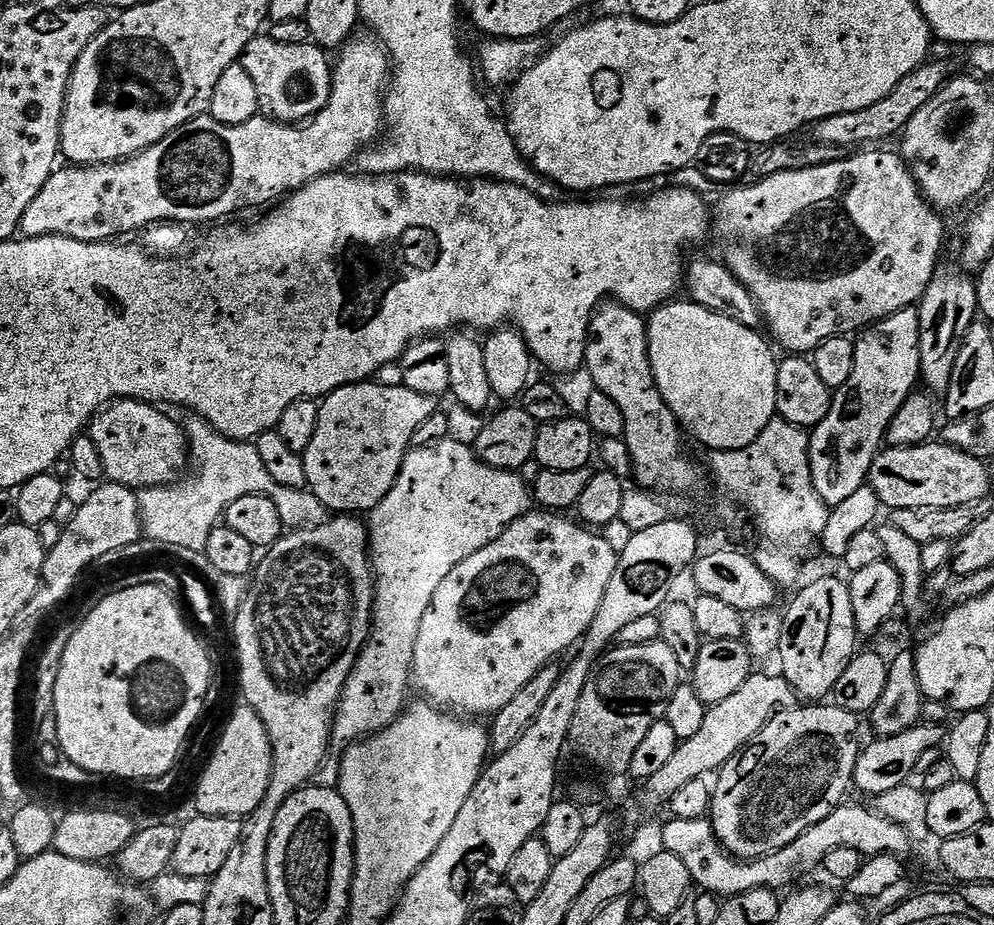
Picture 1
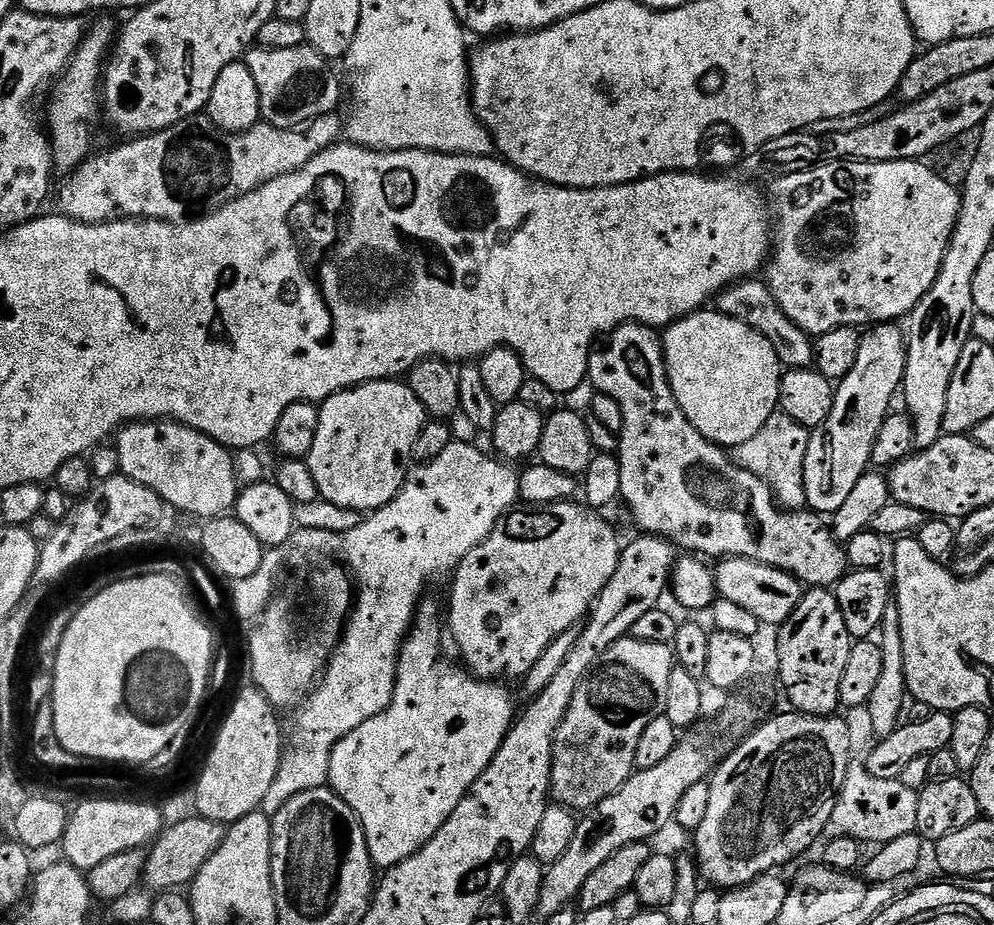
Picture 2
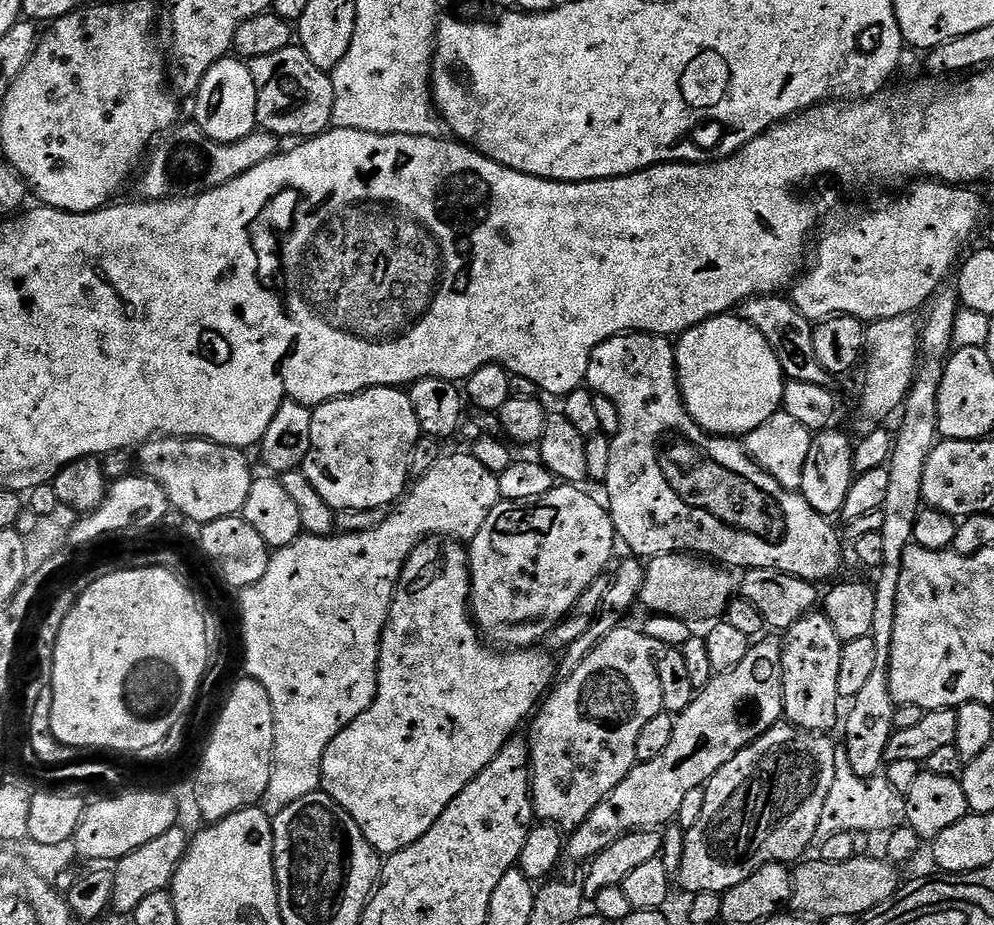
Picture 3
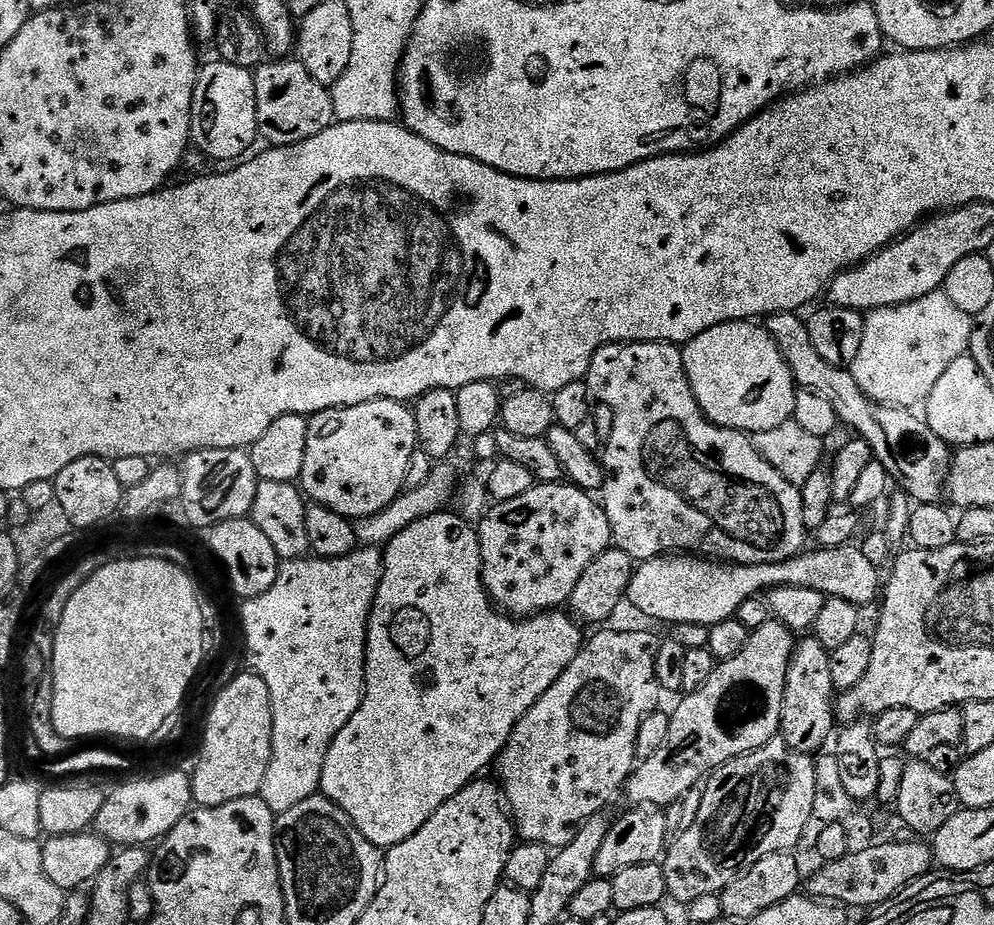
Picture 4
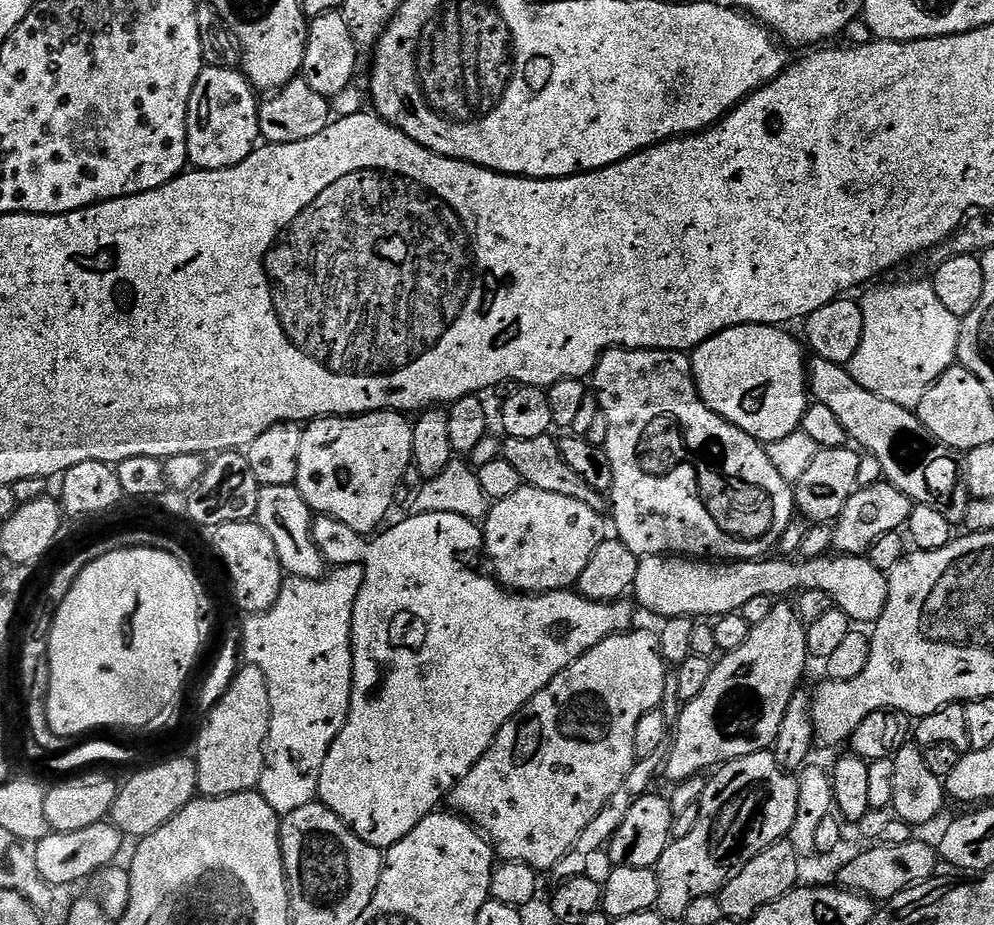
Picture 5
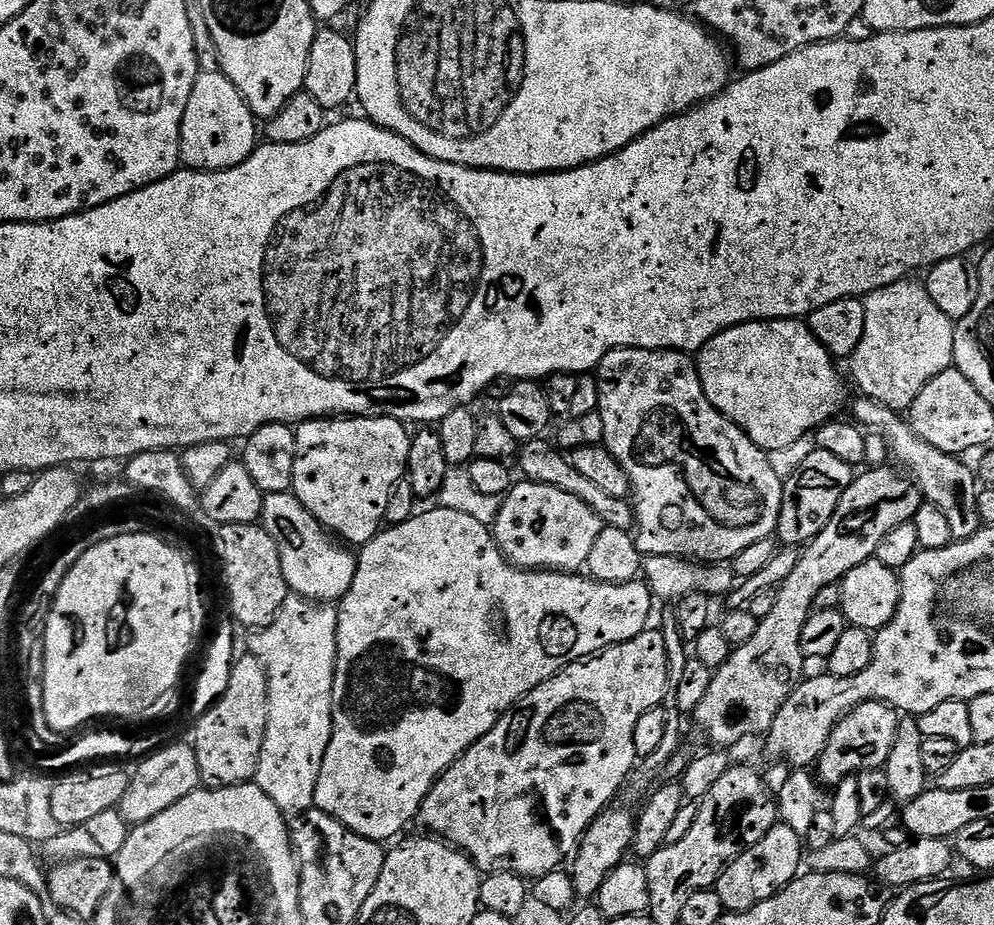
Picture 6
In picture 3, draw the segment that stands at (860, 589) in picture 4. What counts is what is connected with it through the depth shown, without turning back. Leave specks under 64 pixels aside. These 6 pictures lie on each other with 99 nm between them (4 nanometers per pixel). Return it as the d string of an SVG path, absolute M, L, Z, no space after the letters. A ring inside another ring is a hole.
M688 554L651 557L644 570L644 585L640 591L639 603L645 604L649 608L647 610L649 613L661 616L723 617L730 603L730 596L724 593L724 580L719 572L721 569L709 566L707 563L699 564L699 562L704 563ZM707 566L712 568L707 568Z

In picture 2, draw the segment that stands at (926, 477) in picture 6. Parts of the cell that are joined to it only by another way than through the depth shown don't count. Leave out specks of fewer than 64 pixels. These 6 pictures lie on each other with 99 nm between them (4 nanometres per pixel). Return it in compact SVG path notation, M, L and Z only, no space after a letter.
M745 278L738 284L732 284L724 289L714 301L715 311L732 316L735 320L744 320L770 346L774 346L774 354L778 354L781 365L785 369L811 369L814 364L814 344L808 333L803 332L798 326L786 318L784 311L777 306L776 299L767 283L760 278Z

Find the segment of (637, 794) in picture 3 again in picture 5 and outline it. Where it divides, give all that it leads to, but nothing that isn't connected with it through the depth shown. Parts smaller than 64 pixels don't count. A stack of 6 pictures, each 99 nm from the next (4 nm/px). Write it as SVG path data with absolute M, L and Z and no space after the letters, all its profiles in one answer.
M788 602L773 603L770 615L763 622L752 625L746 642L742 642L738 650L723 653L713 663L710 679L707 680L702 694L698 694L698 698L687 701L681 707L684 709L680 712L680 721L677 724L675 721L674 731L670 736L663 775L668 775L672 780L688 780L699 772L707 773L730 760L737 760L755 752L769 751L778 738L786 706L790 706L790 698L801 687L800 679L803 678L808 663L808 629L801 620L799 611L794 610L793 605L791 608Z

